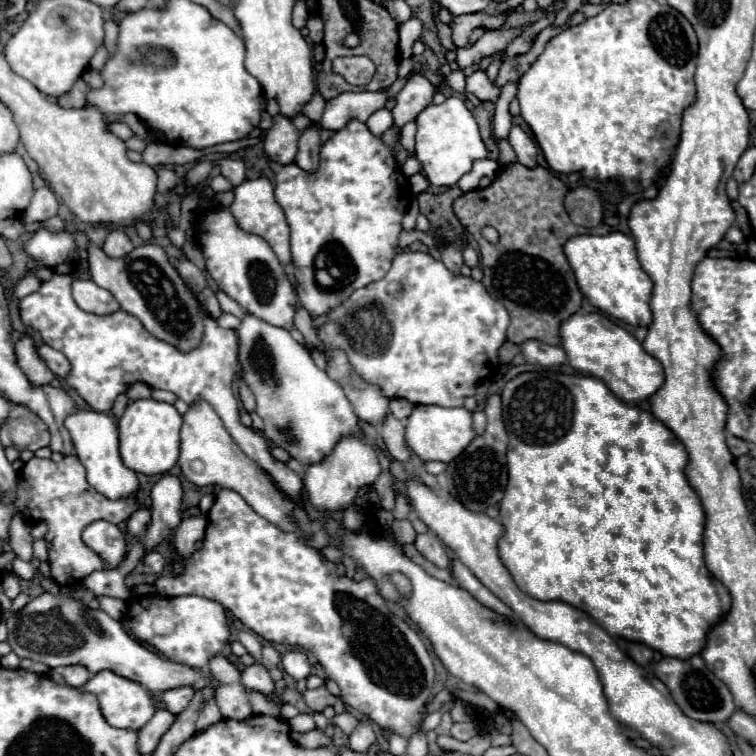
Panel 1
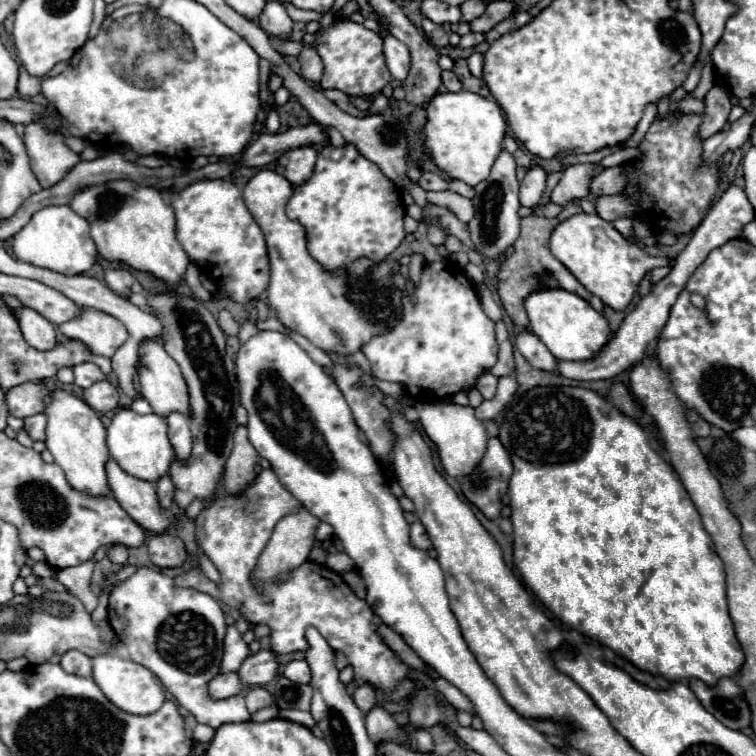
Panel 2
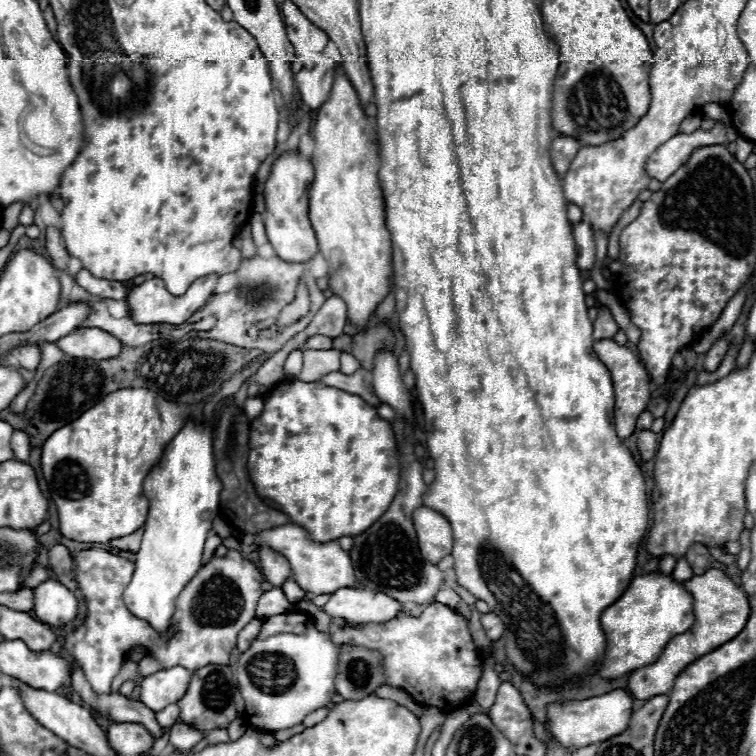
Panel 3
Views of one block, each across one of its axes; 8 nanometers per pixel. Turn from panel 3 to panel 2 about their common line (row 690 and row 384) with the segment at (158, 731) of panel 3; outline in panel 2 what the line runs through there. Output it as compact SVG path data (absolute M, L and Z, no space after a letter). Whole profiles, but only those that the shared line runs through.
M90 362L76 366L76 368L74 368L74 376L76 376L74 384L78 384L80 388L88 388L88 386L92 386L94 382L106 380L106 374L104 374L96 364L90 364Z

